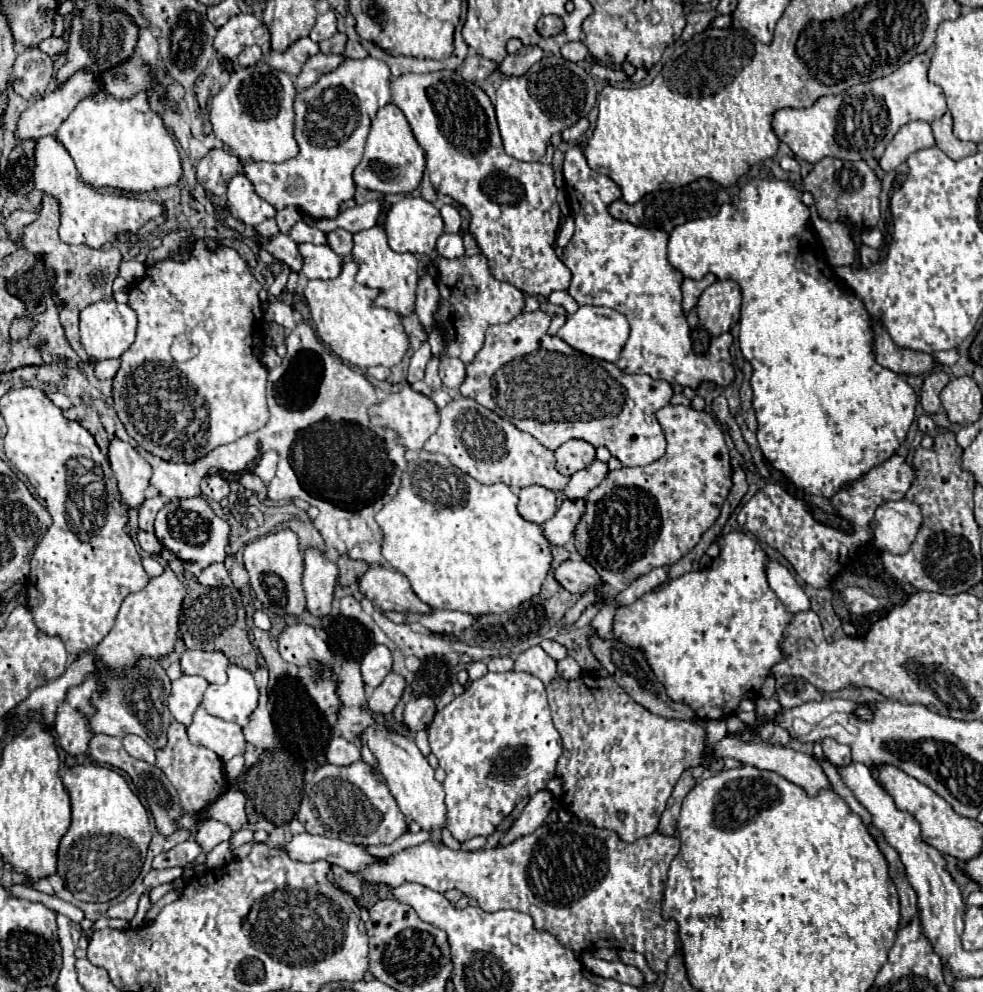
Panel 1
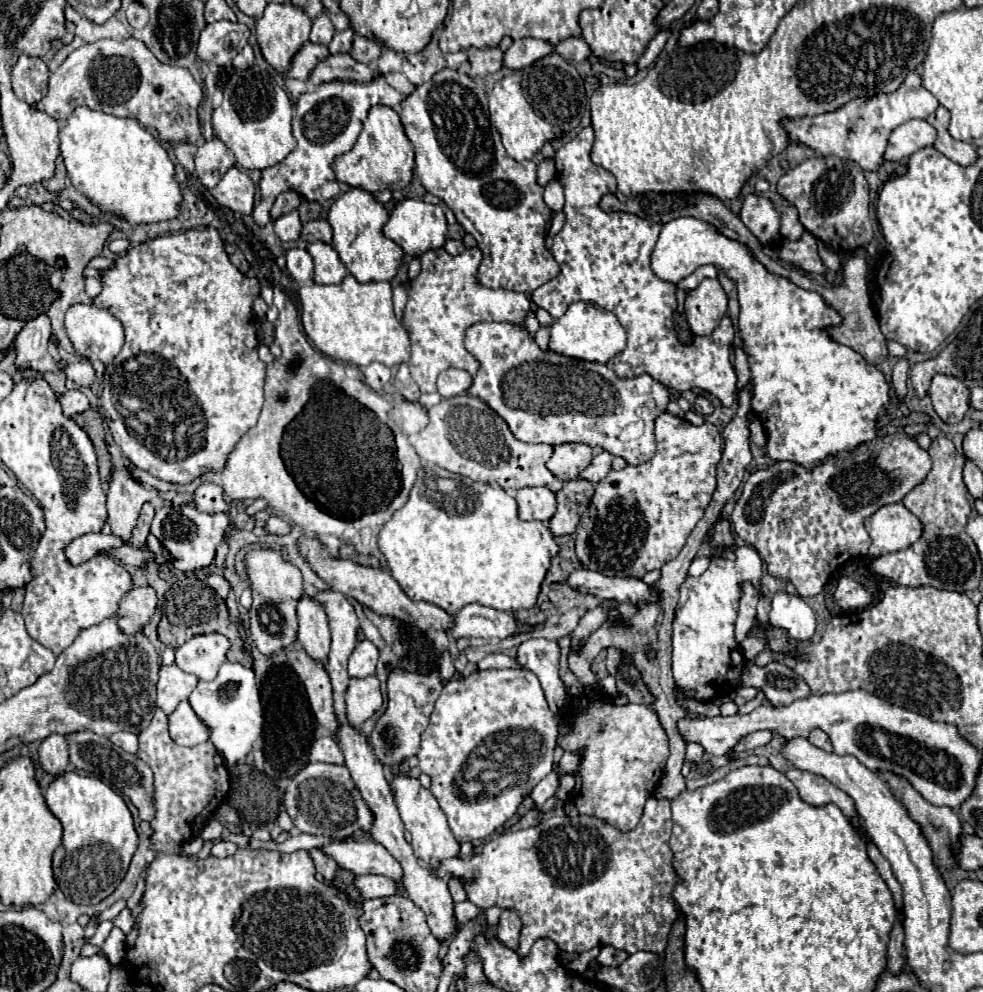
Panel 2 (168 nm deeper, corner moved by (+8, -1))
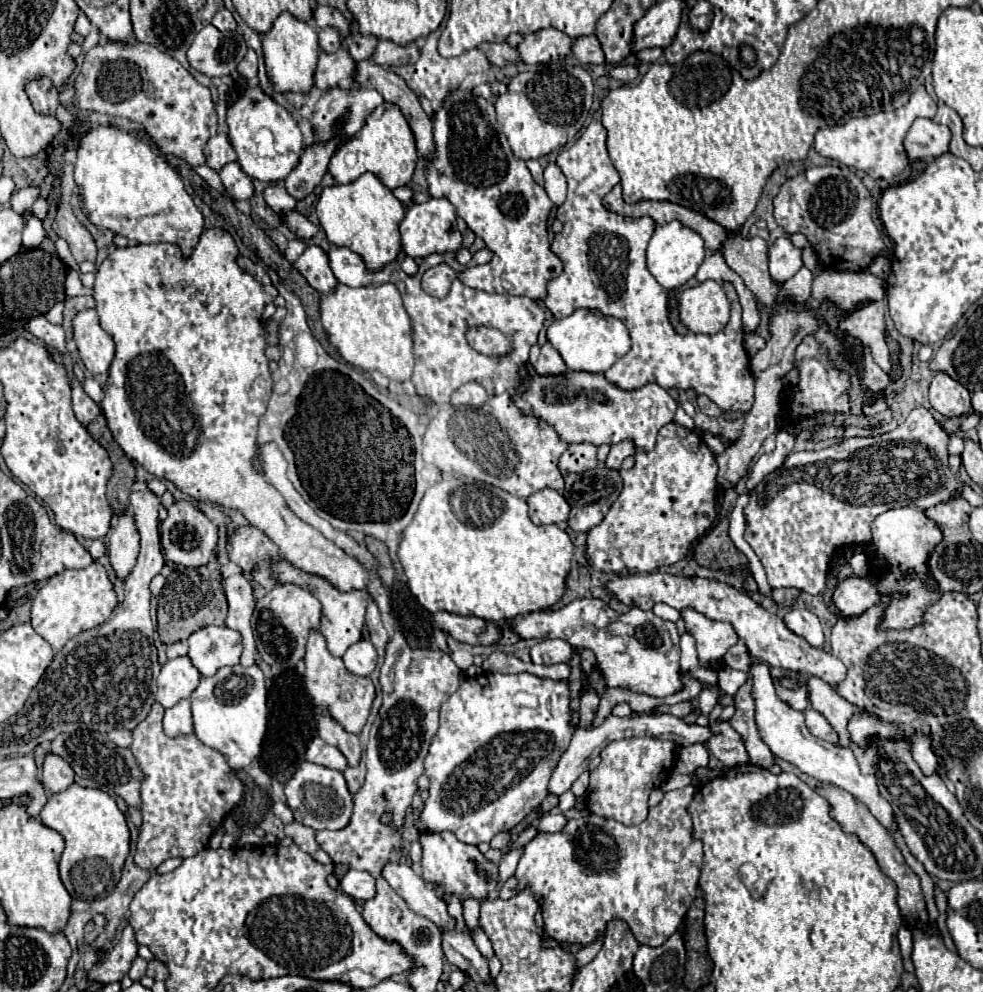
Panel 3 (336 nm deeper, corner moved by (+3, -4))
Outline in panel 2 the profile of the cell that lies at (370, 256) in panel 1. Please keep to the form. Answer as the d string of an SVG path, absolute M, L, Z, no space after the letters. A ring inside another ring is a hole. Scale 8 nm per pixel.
M352 188L336 198L336 202L330 206L328 222L334 230L332 246L340 254L340 260L348 268L348 272L358 280L376 280L376 282L392 282L394 276L398 274L398 268L404 260L402 248L384 238L382 226L388 220L388 212L382 204L378 204L370 192L362 188Z

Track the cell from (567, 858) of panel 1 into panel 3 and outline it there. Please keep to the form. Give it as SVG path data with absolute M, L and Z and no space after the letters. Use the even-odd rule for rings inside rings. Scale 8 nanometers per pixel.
M687 785L665 793L663 801L649 809L643 823L627 827L615 819L599 815L587 815L571 819L561 833L541 833L525 845L523 857L517 865L517 891L531 887L539 897L545 897L543 919L545 933L559 943L581 943L595 941L597 933L603 933L611 919L623 919L629 923L633 935L641 945L657 947L681 927L689 905L697 895L699 873L703 865L703 843L693 837L693 825L689 815L689 803L695 795L695 787Z

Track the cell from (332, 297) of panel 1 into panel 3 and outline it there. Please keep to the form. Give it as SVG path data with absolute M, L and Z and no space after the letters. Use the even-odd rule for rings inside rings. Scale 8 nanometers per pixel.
M385 283L381 287L347 287L347 285L337 285L337 291L331 295L321 297L321 323L325 331L329 333L329 341L337 347L341 357L353 365L359 367L367 373L371 371L381 371L385 377L391 381L407 381L411 379L413 373L413 321L407 315L401 295L393 283Z

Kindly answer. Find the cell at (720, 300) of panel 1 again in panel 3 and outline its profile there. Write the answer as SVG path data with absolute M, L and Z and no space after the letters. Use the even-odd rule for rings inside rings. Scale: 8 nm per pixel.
M703 281L679 295L681 323L693 333L717 333L729 321L729 301L721 283Z

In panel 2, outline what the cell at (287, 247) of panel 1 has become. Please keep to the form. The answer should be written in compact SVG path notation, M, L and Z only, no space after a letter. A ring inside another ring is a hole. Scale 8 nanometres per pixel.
M290 248L284 252L284 256L286 256L286 270L296 282L312 280L314 266L310 254L304 248Z

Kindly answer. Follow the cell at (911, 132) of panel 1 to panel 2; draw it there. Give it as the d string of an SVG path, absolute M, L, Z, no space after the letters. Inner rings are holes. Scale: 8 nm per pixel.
M908 120L900 124L888 138L884 160L896 162L920 148L932 146L936 140L936 130L926 120Z

